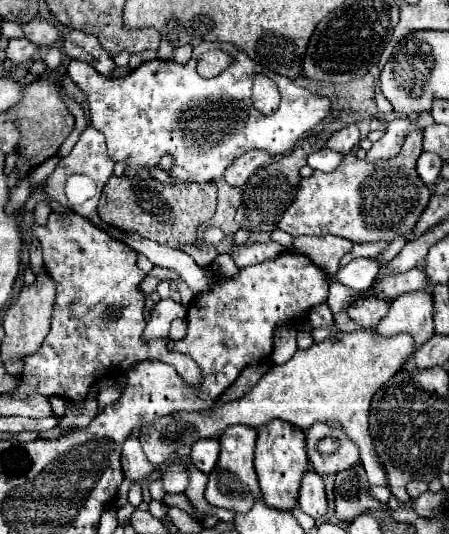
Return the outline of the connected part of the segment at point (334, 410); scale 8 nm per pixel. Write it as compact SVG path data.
M356 331L338 333L338 337L328 337L322 343L314 343L308 349L298 349L288 363L270 367L258 385L254 385L246 395L226 405L208 411L178 411L176 415L164 415L140 429L140 443L150 463L160 467L168 463L170 455L178 451L180 445L192 445L200 439L218 439L230 425L248 425L254 429L264 427L272 419L288 421L290 425L306 431L316 421L340 423L340 429L352 439L360 449L360 461L368 473L370 485L388 487L386 473L374 453L372 437L368 433L368 411L372 395L402 369L402 363L414 355L414 341L408 335L396 337L376 337L376 331Z

